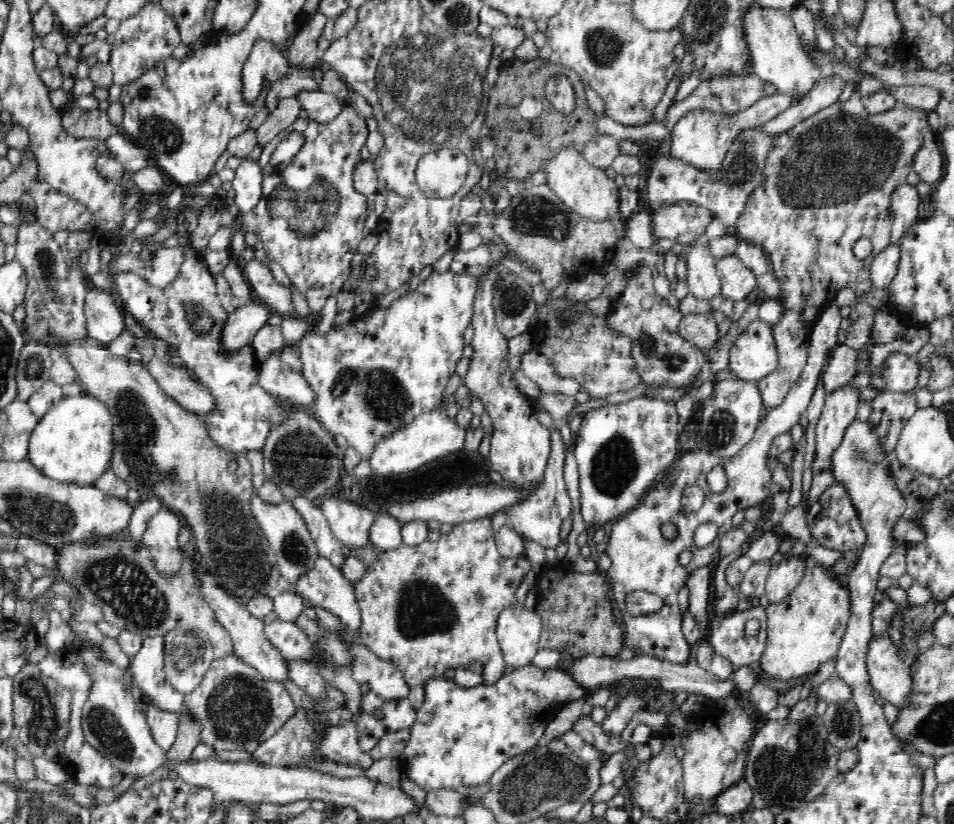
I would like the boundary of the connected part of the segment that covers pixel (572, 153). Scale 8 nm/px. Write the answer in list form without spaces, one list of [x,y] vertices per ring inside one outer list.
[[[566,148],[562,152],[552,156],[552,160],[543,166],[546,174],[546,184],[550,190],[555,191],[556,197],[564,205],[572,208],[572,211],[591,219],[592,221],[608,222],[619,216],[620,212],[620,192],[610,179],[604,169],[592,166],[582,154],[574,148]]]

